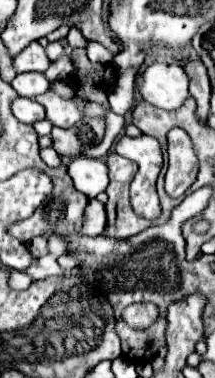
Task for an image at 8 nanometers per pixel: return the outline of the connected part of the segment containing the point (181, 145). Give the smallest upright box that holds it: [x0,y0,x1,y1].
[166,128,198,197]

